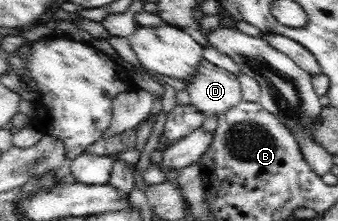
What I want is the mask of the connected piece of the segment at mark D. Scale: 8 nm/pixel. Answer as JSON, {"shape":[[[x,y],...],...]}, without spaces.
{"shape":[[[204,61],[195,74],[183,80],[189,102],[203,114],[220,115],[241,102],[239,79],[233,73]]]}

